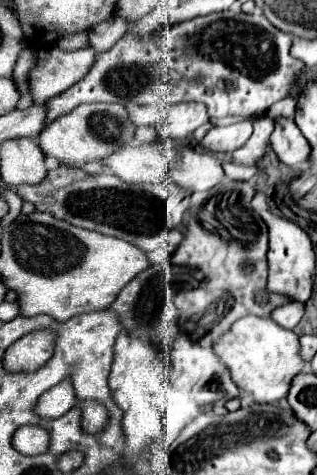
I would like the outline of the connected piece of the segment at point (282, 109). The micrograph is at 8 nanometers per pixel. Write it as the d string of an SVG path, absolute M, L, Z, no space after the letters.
M287 97L287 99L271 105L271 107L267 109L267 117L277 117L277 115L293 117L293 113L295 113L295 103L293 103L293 101L295 101L295 97Z

